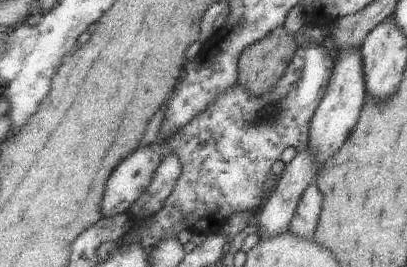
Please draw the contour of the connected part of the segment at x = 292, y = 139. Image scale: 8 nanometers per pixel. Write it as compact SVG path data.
M305 43L299 47L287 73L270 92L257 97L237 84L220 95L208 110L171 136L167 146L182 162L182 172L176 186L162 208L155 213L152 224L144 220L140 226L129 230L124 238L132 241L135 235L141 236L144 248L149 248L164 237L171 237L184 229L196 234L216 235L232 214L260 206L265 197L264 184L282 152L290 146L296 145L297 151L304 151L309 146L311 122L331 84L334 69L334 62L322 44Z

